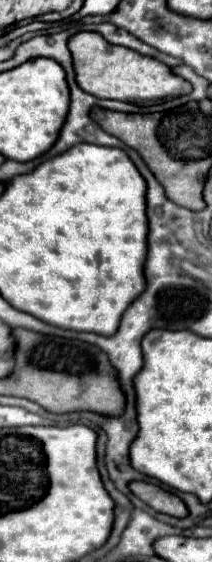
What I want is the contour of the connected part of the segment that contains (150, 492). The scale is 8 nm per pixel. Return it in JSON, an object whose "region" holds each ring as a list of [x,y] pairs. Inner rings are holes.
{"region":[[[131,482],[129,488],[137,498],[141,498],[155,512],[163,512],[163,514],[169,514],[169,516],[175,516],[175,518],[187,516],[187,506],[183,504],[183,500],[179,496],[155,486],[155,484]]]}

